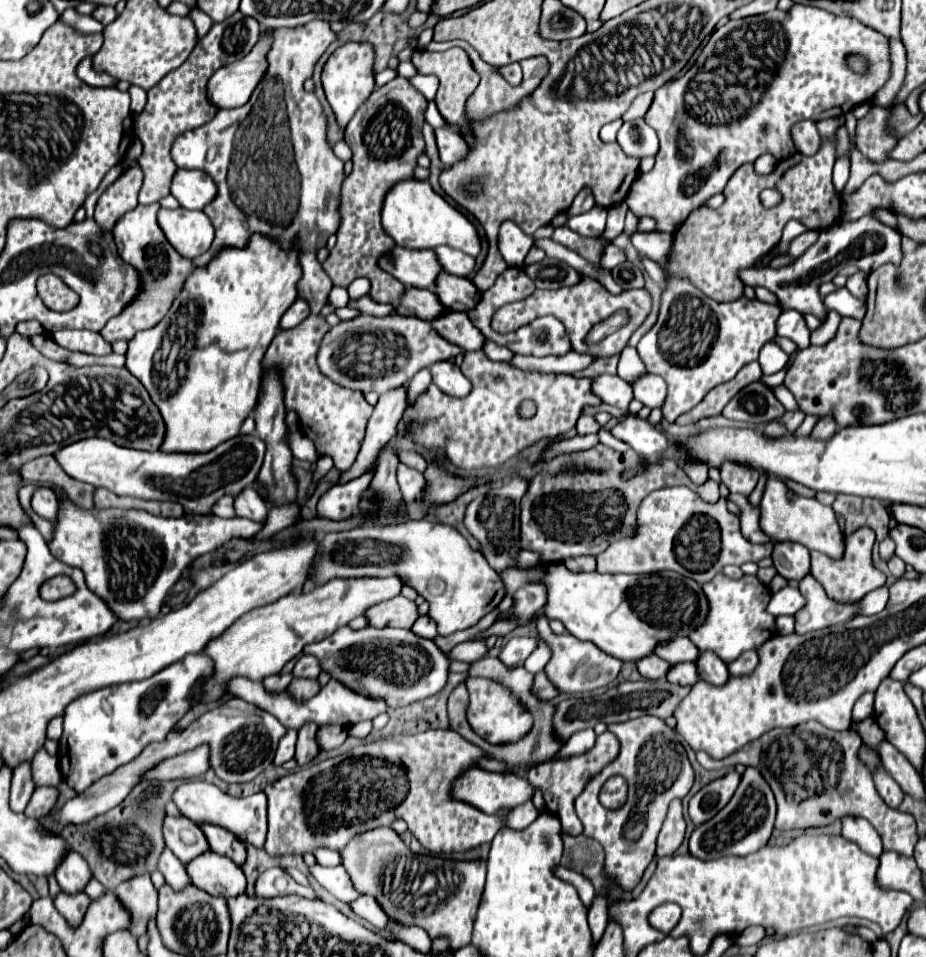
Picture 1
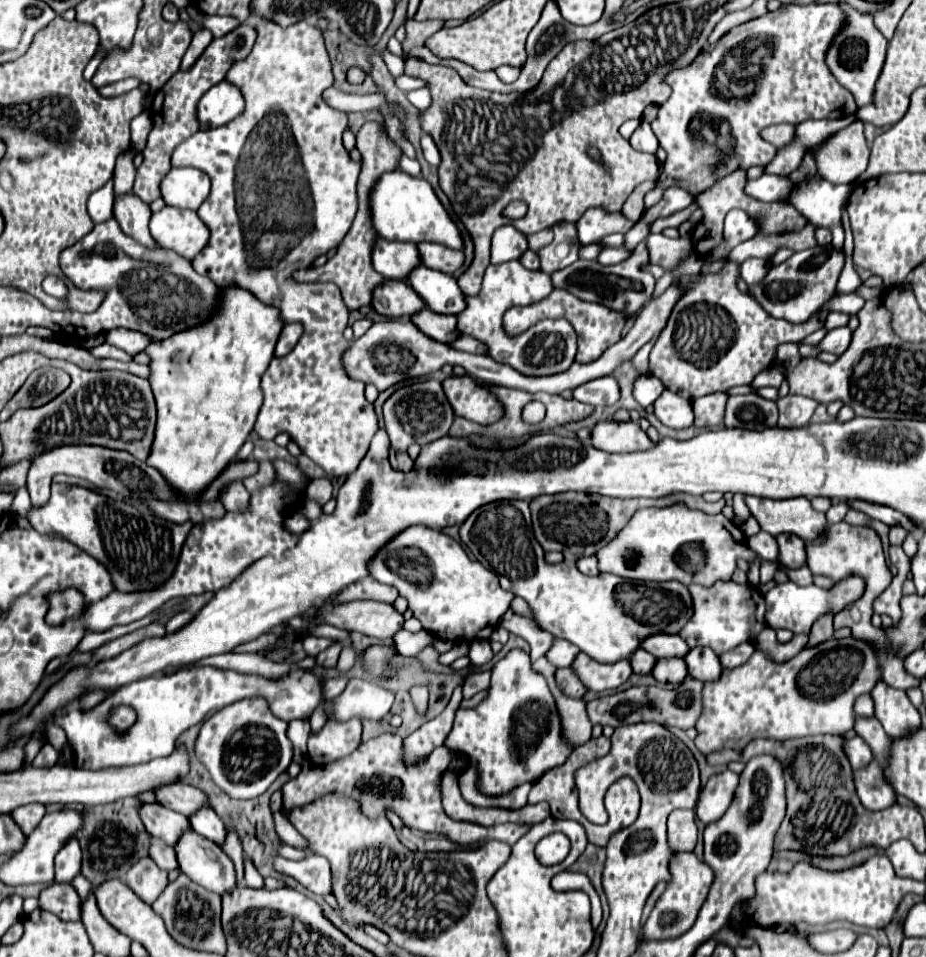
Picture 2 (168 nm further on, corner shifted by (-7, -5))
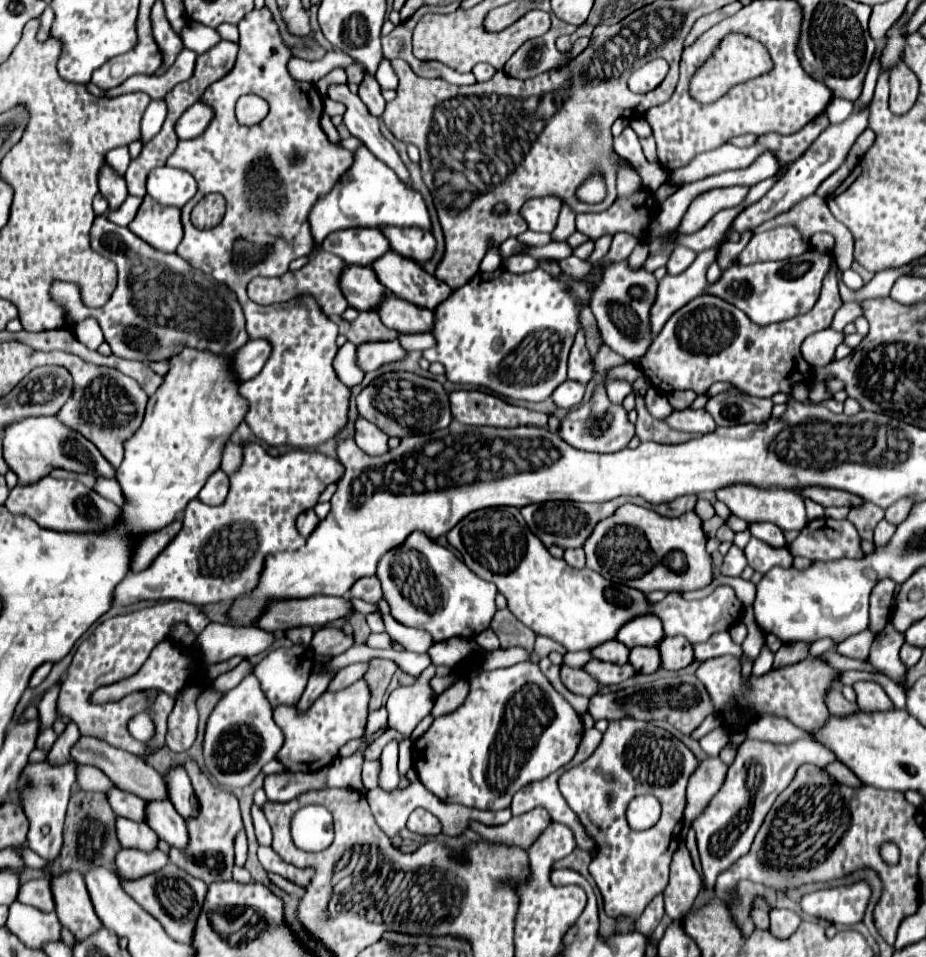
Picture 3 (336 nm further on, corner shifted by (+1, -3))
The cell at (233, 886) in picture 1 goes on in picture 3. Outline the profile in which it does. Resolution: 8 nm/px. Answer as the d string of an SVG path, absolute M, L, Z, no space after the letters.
M148 801L146 803L146 825L172 847L186 847L188 833L186 821L174 811L172 803L162 801Z

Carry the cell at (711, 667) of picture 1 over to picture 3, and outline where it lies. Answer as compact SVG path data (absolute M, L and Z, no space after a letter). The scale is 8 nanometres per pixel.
M682 635L664 637L658 643L658 651L660 651L660 665L668 671L680 671L694 661L692 645L686 639L682 639Z

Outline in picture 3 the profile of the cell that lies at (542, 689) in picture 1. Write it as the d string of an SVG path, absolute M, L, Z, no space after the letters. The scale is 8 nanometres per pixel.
M564 665L562 671L560 671L560 675L562 675L564 685L566 685L572 693L576 693L576 695L592 697L592 695L596 695L598 689L600 689L600 683L598 683L594 677L590 677L584 669L572 669L572 667Z

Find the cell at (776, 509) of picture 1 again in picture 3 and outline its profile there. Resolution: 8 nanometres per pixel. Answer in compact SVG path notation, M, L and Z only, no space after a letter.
M736 483L736 485L728 485L728 487L722 487L716 491L716 499L726 503L728 509L744 519L746 523L756 523L756 521L770 521L774 525L778 525L780 529L784 531L790 531L790 529L802 529L806 527L808 519L806 519L806 511L804 511L804 499L798 497L798 493L794 491L782 491L778 487L768 487L768 489L762 489L762 487L752 487L752 485L746 485L746 483Z

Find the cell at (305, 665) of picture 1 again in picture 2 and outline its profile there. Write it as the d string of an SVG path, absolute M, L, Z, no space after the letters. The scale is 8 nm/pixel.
M338 643L338 645L334 645L334 647L330 647L330 649L322 651L322 653L318 653L318 655L316 655L316 665L318 665L318 667L324 667L324 669L334 667L336 661L338 661L340 651L342 651L342 643Z

